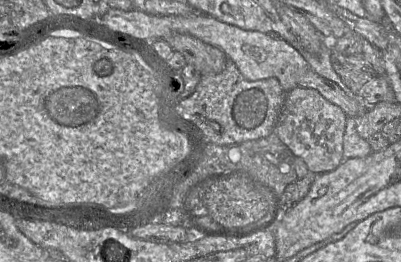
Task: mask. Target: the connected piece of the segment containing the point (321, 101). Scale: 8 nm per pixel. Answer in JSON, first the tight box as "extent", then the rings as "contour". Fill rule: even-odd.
{"extent":[274,86,346,174],"contour":[[[297,86],[286,94],[274,132],[294,156],[304,160],[310,172],[321,174],[333,171],[344,160],[346,119],[344,111],[317,90]]]}

